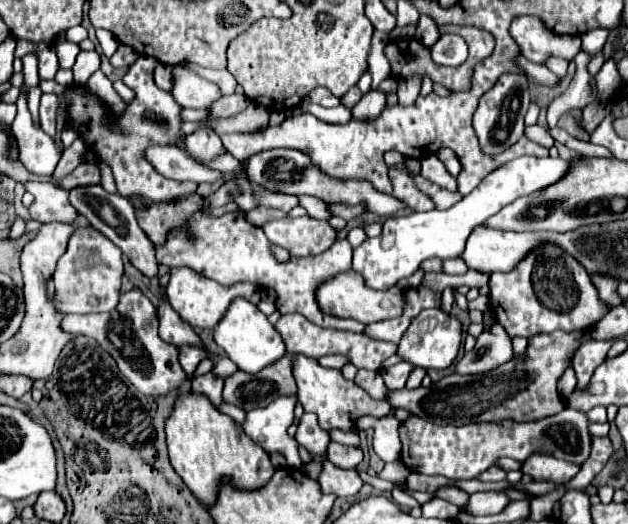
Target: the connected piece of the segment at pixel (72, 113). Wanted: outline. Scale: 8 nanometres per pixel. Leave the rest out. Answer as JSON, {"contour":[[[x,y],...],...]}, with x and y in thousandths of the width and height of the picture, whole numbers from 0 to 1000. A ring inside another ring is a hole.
{"contour":[[[221,107],[215,122],[205,126],[205,137],[196,145],[199,160],[215,176],[215,191],[209,191],[193,218],[186,218],[177,202],[164,198],[158,183],[151,183],[142,168],[129,160],[110,164],[100,183],[94,179],[68,179],[62,202],[62,229],[68,252],[86,261],[91,252],[91,212],[97,202],[97,187],[104,187],[104,237],[116,244],[142,279],[142,286],[158,302],[158,309],[170,313],[180,324],[183,351],[193,374],[228,370],[244,385],[269,385],[295,378],[314,361],[314,351],[299,347],[288,351],[266,342],[240,317],[231,302],[231,286],[237,279],[272,279],[291,263],[288,240],[288,202],[279,195],[275,179],[250,168],[244,156],[244,134],[253,118],[244,107]]]}

